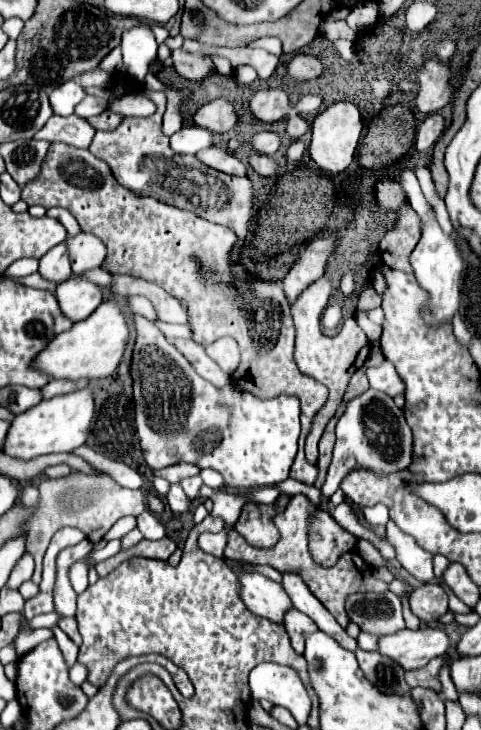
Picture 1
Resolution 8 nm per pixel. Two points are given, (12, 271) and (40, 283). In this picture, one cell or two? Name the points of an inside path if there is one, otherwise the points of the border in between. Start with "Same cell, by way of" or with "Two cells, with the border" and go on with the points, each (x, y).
Two cells, with the border (13, 278), (26, 277), (28, 275), (32, 275), (33, 273), (38, 272)

